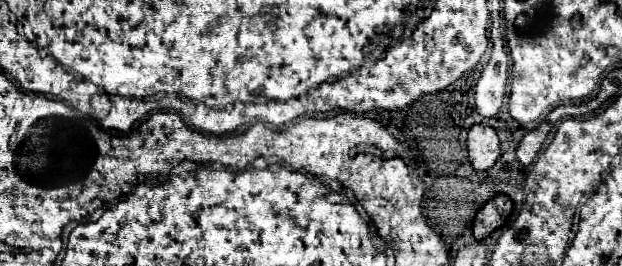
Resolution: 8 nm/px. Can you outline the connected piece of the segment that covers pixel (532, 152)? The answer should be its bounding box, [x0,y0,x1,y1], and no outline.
[516,121,552,167]

